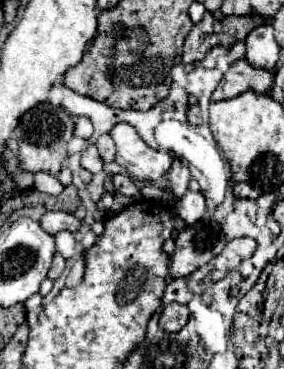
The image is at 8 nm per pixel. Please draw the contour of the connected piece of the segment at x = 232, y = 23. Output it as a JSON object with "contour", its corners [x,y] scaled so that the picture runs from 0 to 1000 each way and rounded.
{"contour":[[[792,46],[785,89],[764,95],[764,117],[806,133],[835,111],[863,111],[870,95],[912,68],[926,68],[926,46]]]}

